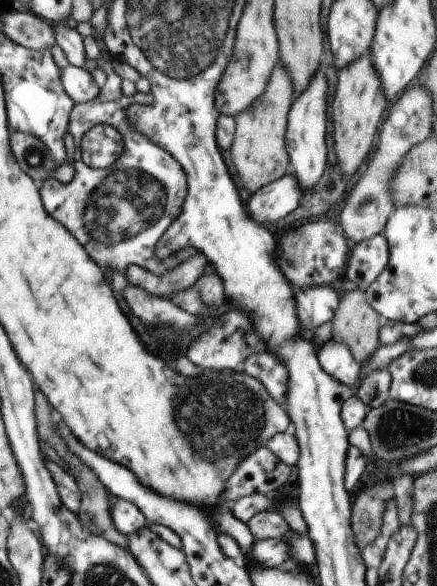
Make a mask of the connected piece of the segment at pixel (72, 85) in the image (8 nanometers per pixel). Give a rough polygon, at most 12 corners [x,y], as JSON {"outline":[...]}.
{"outline":[[60,69],[60,85],[72,103],[86,103],[100,89],[84,71]]}

